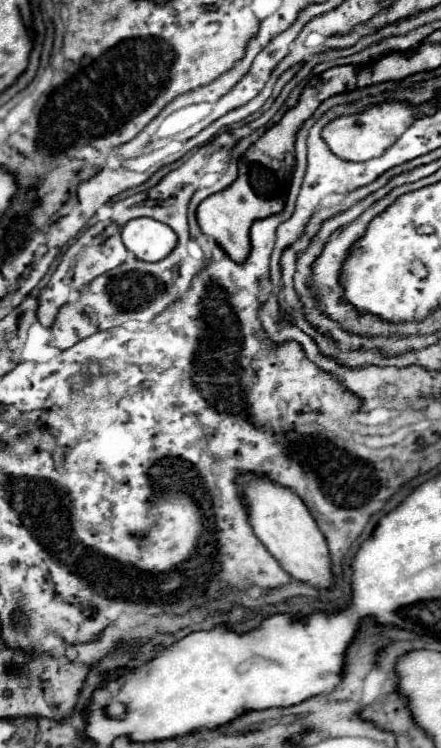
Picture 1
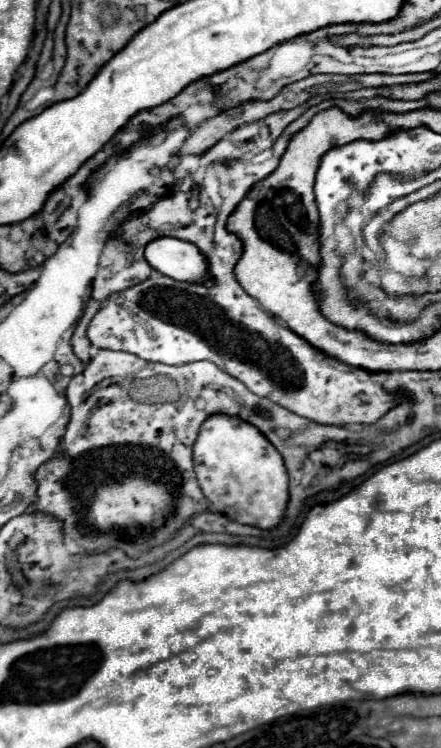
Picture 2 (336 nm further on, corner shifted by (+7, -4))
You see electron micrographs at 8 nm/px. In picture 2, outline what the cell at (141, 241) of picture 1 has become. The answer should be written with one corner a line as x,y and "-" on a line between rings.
165,236
147,244
145,256
155,270
159,270
161,274
173,280
203,284
203,286
215,284
215,280
209,276
207,258
191,242

